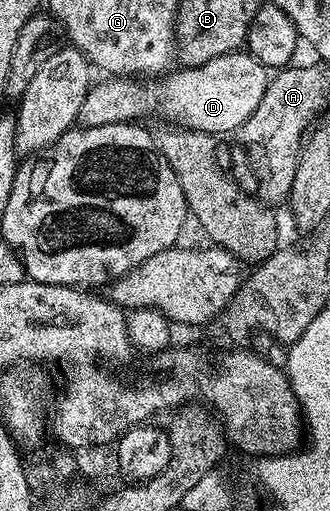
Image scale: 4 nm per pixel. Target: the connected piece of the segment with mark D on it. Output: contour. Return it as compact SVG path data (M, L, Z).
M235 52L216 56L216 60L208 60L208 64L203 66L178 68L165 76L154 76L149 80L143 80L138 76L106 76L103 79L103 82L95 81L91 85L90 91L84 96L84 104L80 104L78 122L82 126L134 122L139 120L138 118L150 118L153 114L159 114L162 118L168 118L169 123L177 124L179 127L221 136L220 134L230 134L233 130L234 133L241 131L248 116L256 112L256 104L264 100L264 92L268 88L271 75L267 67L255 60L249 52Z

